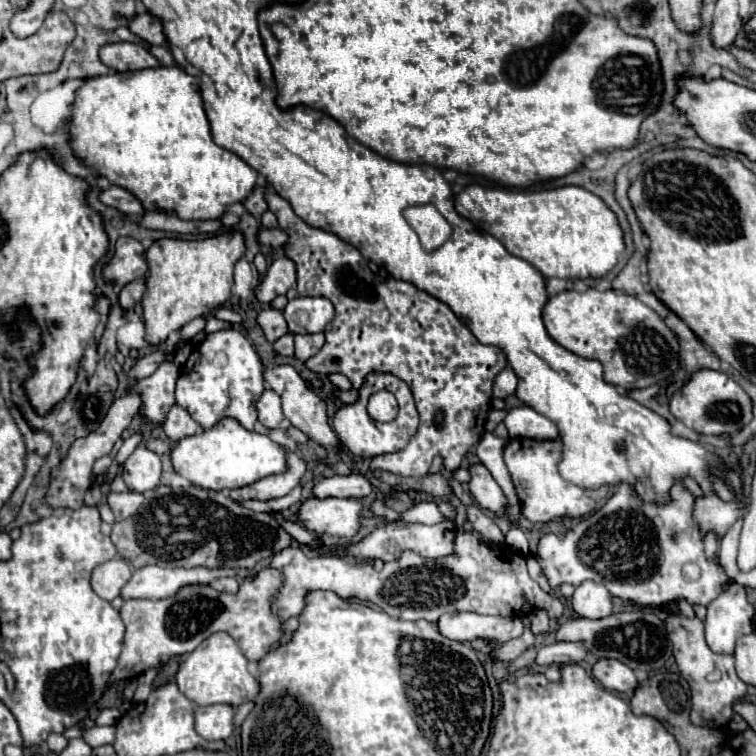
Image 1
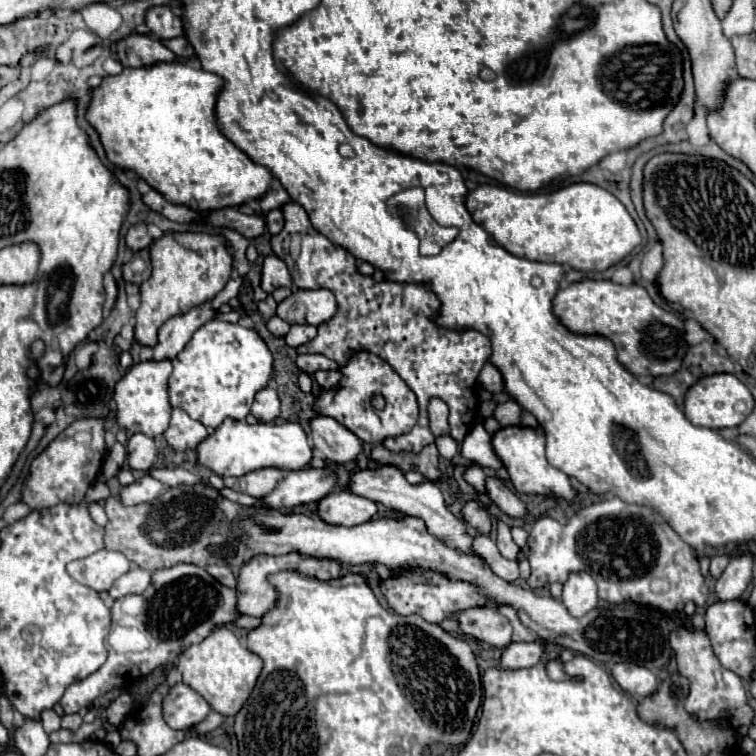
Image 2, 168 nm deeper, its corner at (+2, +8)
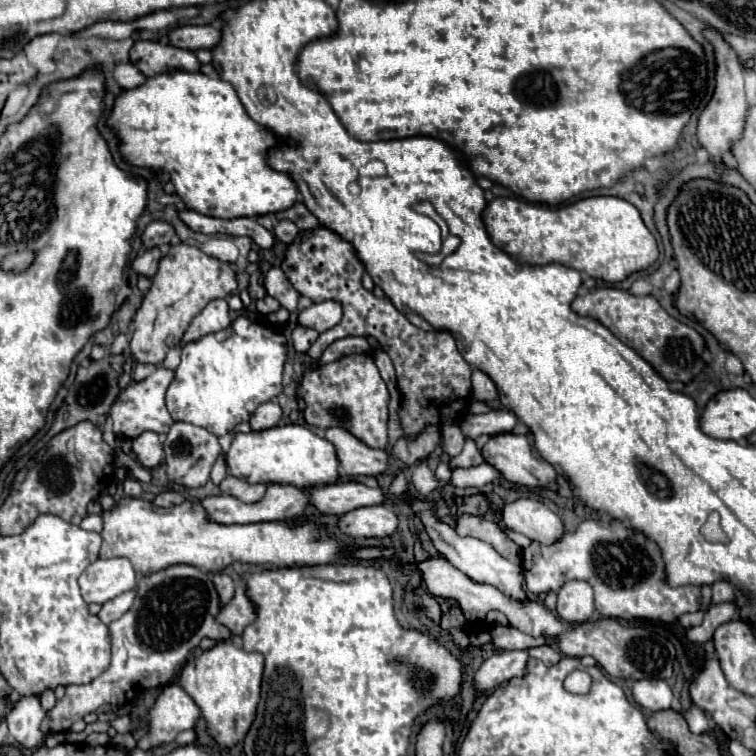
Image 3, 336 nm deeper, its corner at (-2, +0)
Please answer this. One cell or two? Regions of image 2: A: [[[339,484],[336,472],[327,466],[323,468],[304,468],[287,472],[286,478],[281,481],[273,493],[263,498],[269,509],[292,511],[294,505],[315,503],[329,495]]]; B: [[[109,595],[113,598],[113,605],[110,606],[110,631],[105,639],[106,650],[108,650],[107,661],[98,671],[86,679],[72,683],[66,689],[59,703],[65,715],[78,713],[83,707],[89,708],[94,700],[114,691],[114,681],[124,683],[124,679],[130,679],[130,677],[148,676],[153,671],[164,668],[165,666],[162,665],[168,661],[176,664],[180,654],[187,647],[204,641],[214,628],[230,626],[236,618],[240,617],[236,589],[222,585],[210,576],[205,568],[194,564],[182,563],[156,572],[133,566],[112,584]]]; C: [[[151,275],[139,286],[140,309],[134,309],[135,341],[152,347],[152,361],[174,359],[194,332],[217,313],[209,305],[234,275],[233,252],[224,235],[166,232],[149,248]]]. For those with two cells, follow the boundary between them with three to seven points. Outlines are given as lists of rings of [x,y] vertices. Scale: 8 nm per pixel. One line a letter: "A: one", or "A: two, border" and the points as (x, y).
A: one
B: two, border (154, 572), (149, 586), (142, 592), (124, 594), (113, 600)
C: two, border (208, 302), (203, 302), (185, 312), (170, 317), (158, 329), (156, 341), (151, 346)

